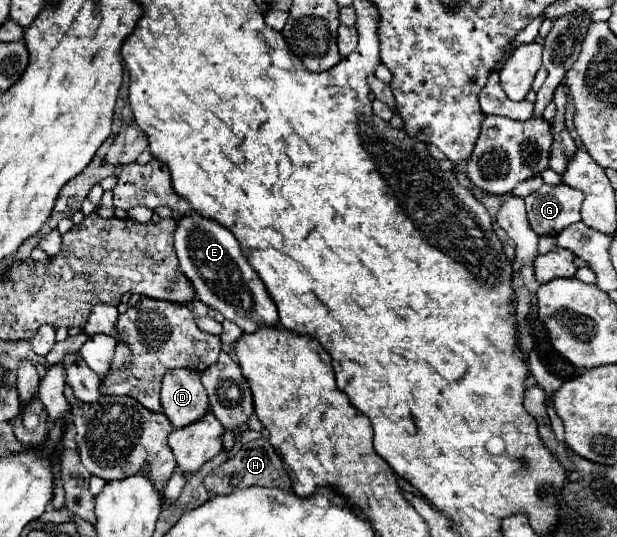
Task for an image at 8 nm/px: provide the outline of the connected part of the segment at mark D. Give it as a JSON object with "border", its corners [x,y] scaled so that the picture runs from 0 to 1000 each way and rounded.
{"border":[[[284,685],[261,708],[261,760],[284,797],[303,793],[339,764],[335,730],[319,689]]]}

